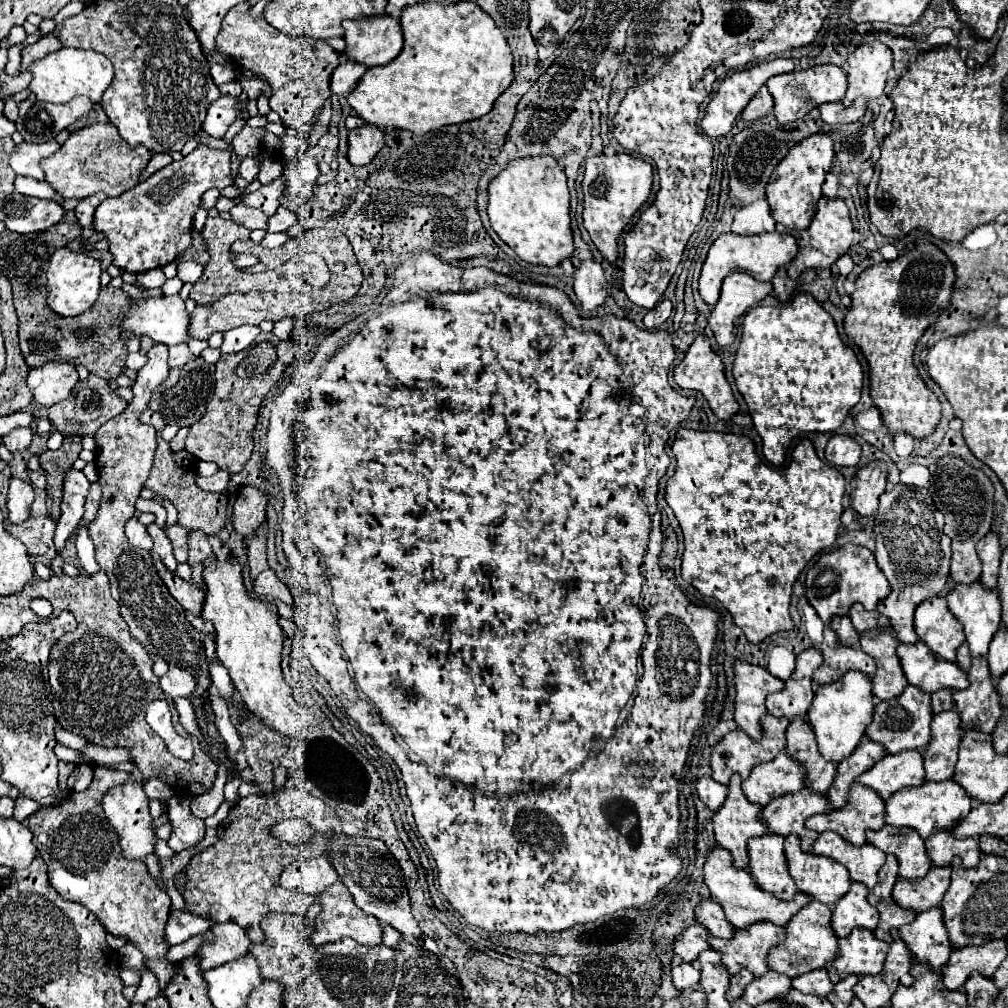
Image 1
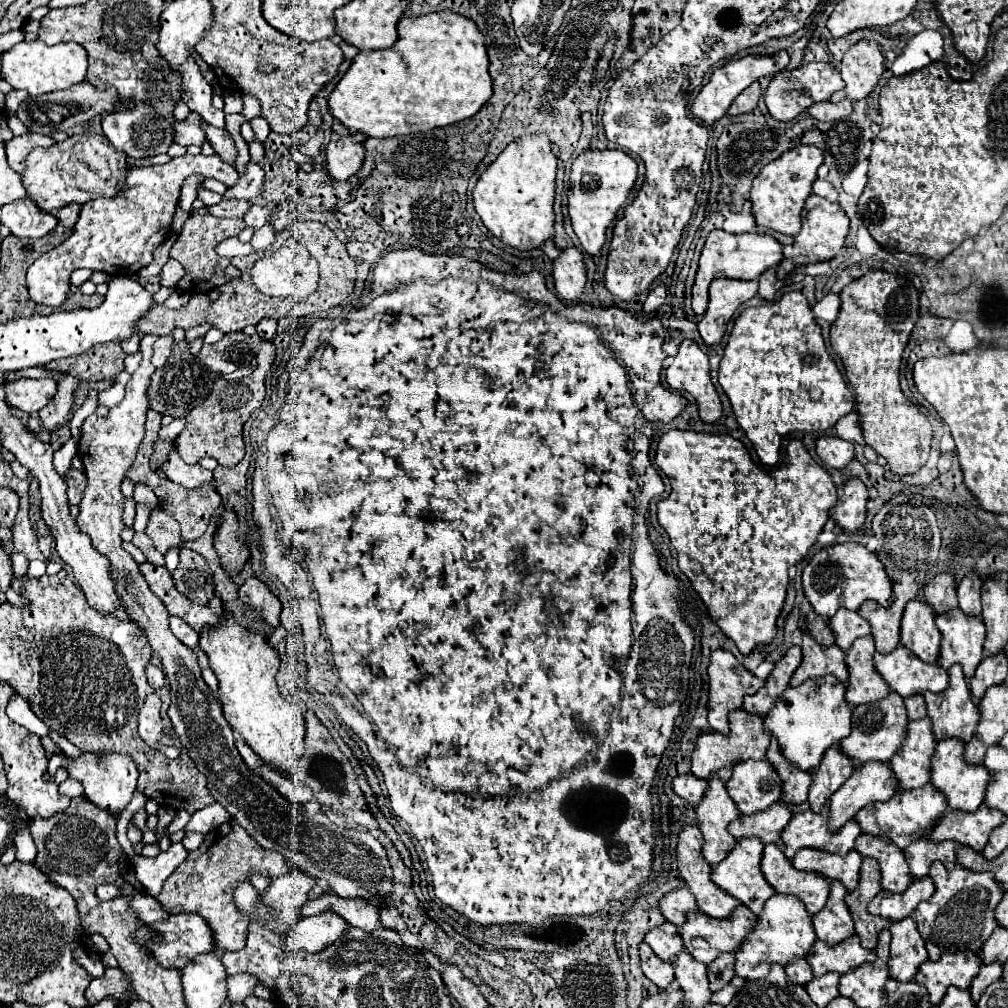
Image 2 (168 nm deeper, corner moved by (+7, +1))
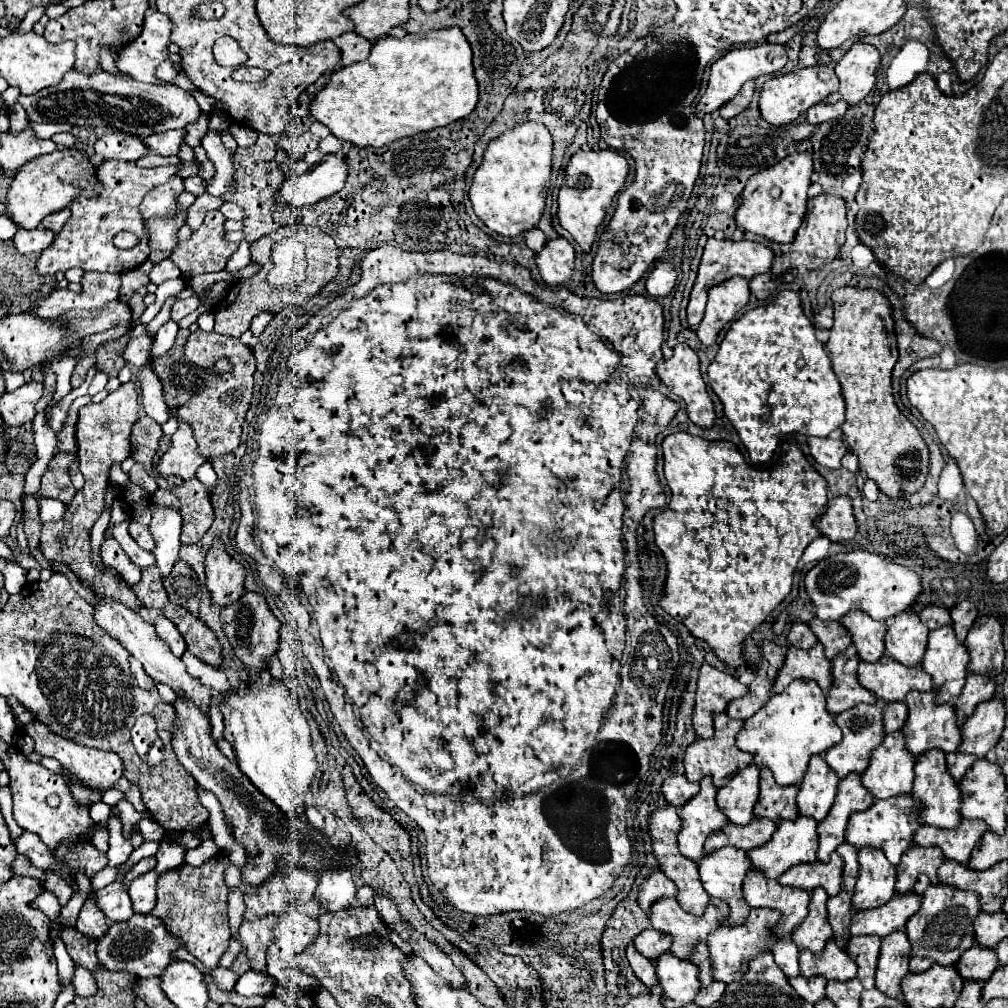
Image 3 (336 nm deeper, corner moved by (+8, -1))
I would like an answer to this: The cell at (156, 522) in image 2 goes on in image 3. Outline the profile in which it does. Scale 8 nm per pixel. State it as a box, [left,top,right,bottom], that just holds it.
[129,521,153,551]

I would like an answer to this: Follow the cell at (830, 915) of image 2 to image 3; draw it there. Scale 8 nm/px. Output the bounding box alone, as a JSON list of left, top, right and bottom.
[791,889,833,953]

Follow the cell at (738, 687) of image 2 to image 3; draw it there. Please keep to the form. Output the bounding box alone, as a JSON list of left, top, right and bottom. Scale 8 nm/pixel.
[693,663,747,737]

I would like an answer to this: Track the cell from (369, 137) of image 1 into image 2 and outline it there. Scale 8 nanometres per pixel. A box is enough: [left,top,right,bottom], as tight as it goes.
[326,135,366,181]

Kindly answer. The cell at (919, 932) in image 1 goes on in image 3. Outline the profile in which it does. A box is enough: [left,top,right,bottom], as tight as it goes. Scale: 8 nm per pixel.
[875,933,909,997]

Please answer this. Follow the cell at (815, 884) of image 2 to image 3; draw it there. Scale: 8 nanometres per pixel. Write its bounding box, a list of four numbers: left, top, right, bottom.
[743,871,809,939]

